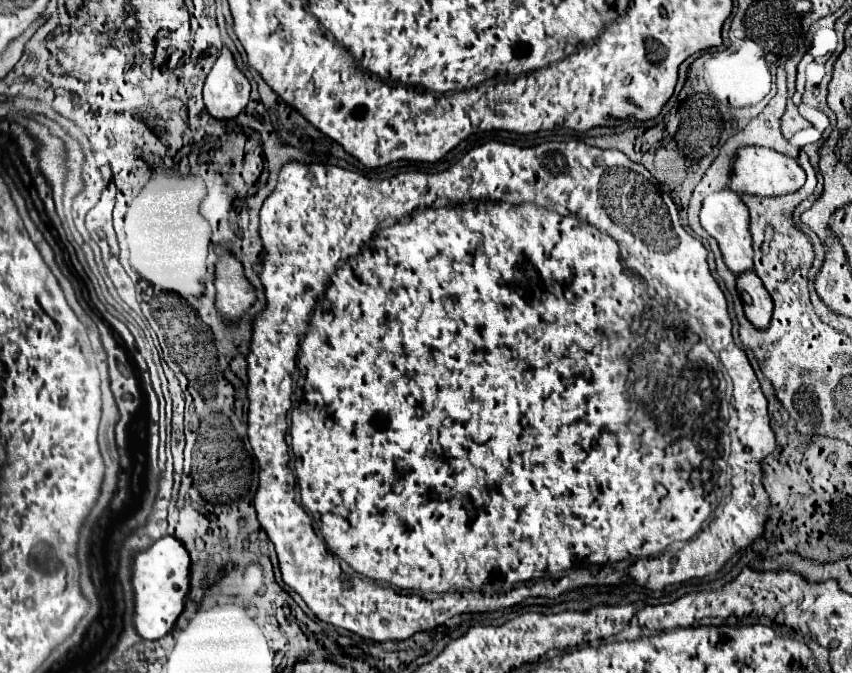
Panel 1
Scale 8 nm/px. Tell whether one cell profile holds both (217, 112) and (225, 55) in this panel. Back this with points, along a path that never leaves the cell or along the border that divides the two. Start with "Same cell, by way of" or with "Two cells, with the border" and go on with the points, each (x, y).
Same cell, by way of (229, 89)

